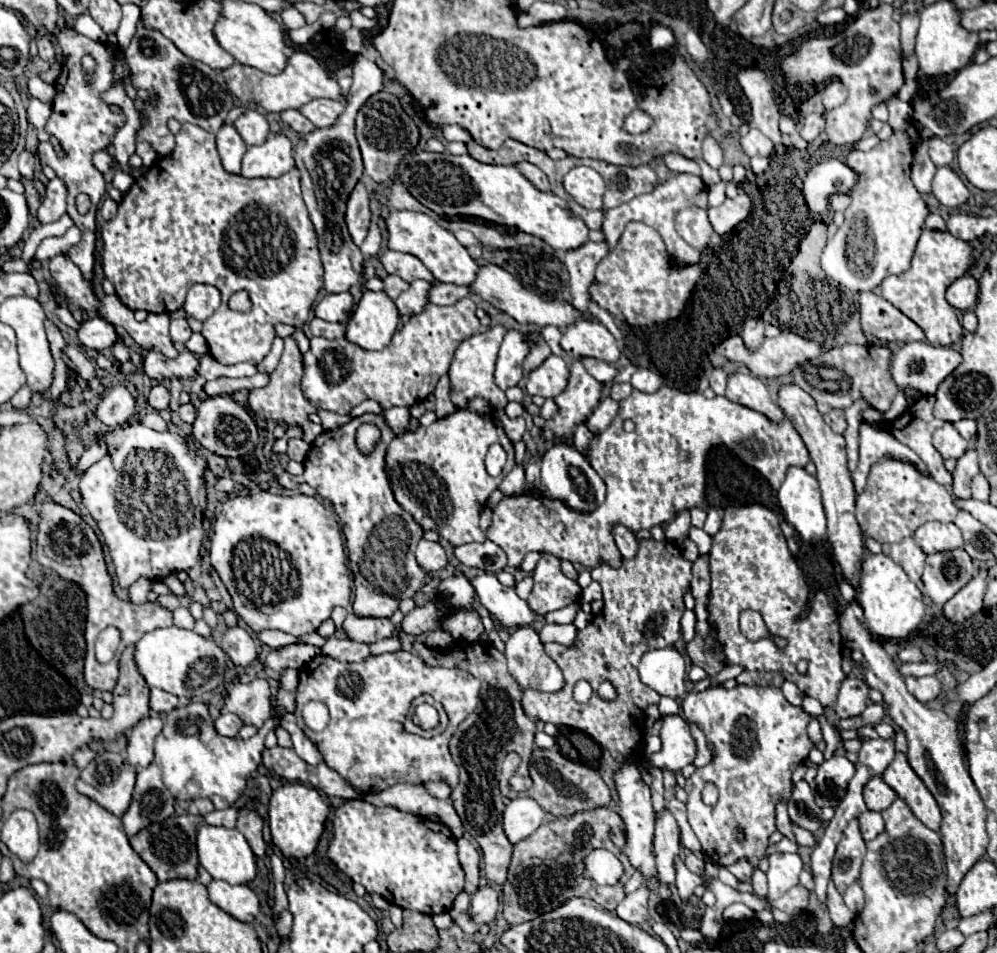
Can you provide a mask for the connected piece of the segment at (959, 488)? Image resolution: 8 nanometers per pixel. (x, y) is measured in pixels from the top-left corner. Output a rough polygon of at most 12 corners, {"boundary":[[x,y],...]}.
{"boundary":[[966,450],[954,476],[954,494],[970,498],[970,480],[980,472],[978,454]]}

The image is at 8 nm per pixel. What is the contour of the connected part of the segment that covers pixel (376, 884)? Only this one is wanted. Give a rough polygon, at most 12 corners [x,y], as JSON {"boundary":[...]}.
{"boundary":[[366,800],[328,858],[368,894],[428,916],[464,890],[442,822]]}

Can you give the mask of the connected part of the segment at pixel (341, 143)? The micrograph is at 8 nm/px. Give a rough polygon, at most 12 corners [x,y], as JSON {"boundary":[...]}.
{"boundary":[[358,56],[344,114],[294,146],[326,292],[358,284],[344,212],[364,174],[354,136],[382,70]]}

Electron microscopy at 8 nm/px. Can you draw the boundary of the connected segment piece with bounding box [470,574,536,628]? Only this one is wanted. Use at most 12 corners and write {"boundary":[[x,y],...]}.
{"boundary":[[494,574],[470,582],[504,628],[534,624],[536,614]]}

